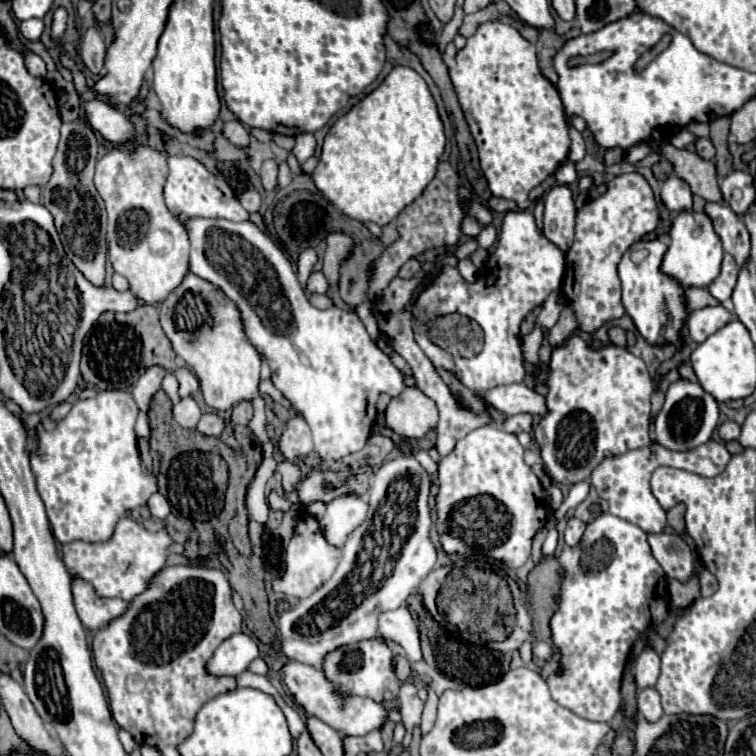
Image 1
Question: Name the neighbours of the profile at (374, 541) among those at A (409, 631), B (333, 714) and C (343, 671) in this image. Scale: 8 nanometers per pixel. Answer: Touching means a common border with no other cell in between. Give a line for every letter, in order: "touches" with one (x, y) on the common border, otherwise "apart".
A: touches (385, 612)
B: touches (304, 663)
C: touches (347, 644)

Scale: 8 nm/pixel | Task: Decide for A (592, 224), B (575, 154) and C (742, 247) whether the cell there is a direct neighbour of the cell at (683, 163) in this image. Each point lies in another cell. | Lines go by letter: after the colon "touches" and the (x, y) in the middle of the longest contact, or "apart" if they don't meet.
A: apart
B: apart
C: touches (715, 202)

